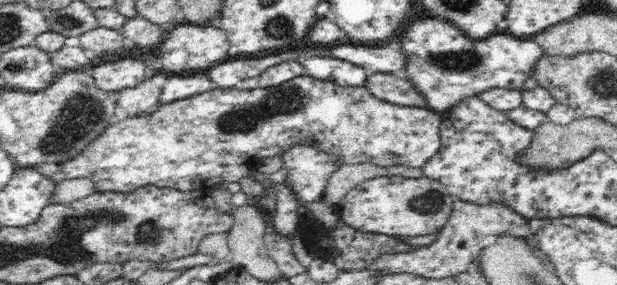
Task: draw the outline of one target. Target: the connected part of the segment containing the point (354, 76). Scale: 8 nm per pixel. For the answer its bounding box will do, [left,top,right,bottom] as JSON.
[299,56,368,87]

